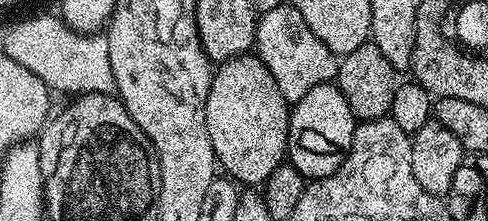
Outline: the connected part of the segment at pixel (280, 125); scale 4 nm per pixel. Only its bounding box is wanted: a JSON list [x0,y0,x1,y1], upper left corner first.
[204,55,289,187]

